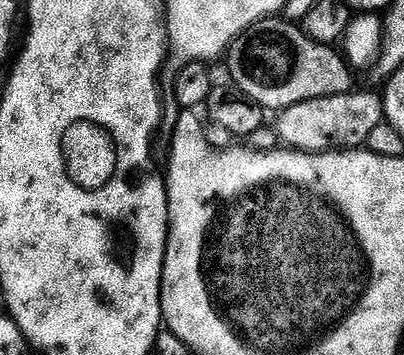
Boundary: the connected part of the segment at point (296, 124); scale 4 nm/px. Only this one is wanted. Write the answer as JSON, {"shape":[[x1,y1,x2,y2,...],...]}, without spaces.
{"shape":[[352,90,345,94,336,96,322,96,316,100,306,100,300,104,294,104,288,108,282,109,278,113,279,128,277,127,277,136,280,141,284,140,288,149,297,152,338,152,340,150,359,150,364,147,378,124,384,123,383,115,383,97,377,91,358,92]]}

